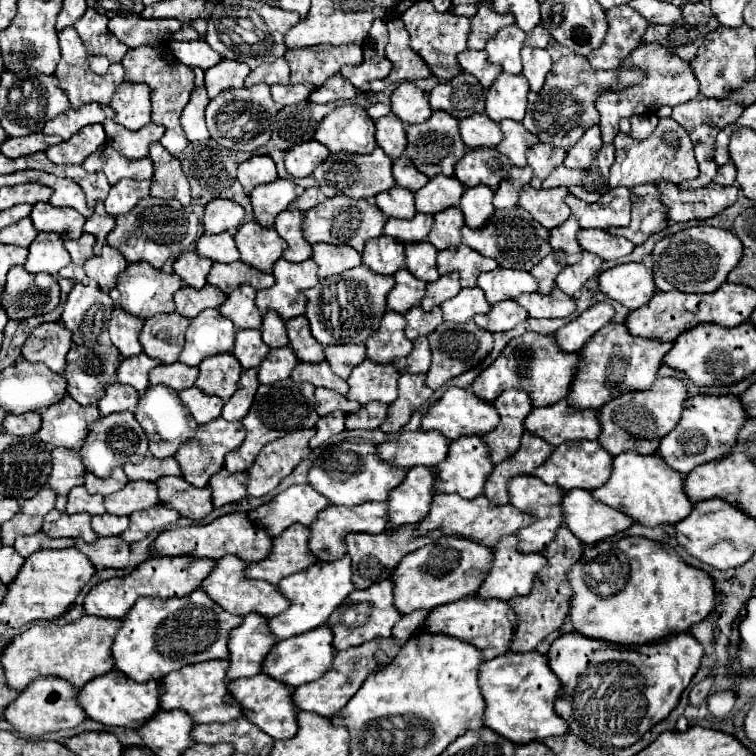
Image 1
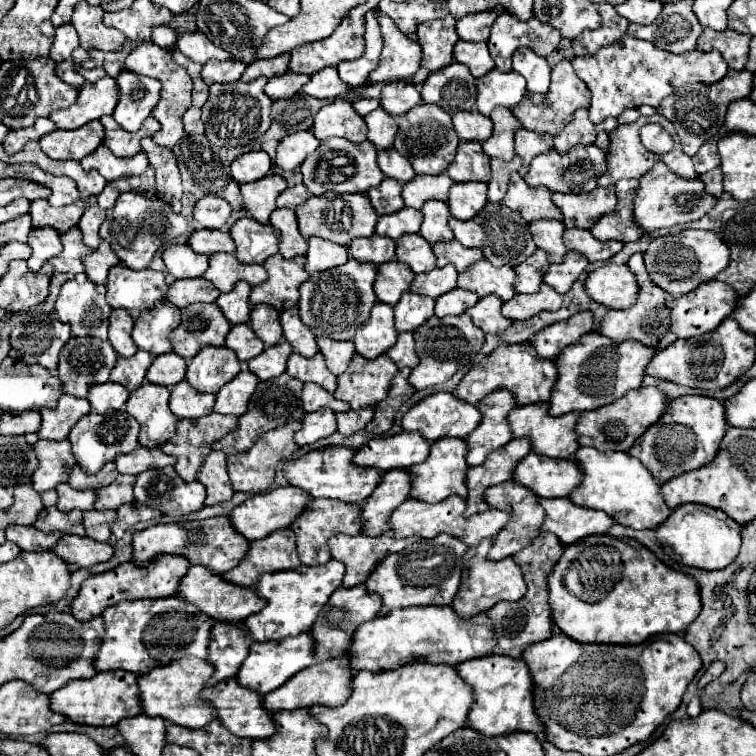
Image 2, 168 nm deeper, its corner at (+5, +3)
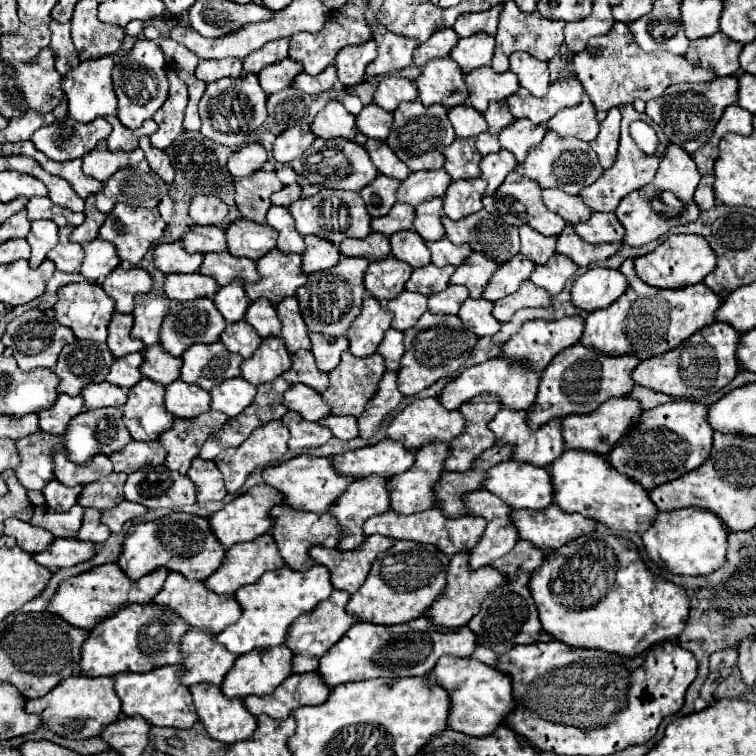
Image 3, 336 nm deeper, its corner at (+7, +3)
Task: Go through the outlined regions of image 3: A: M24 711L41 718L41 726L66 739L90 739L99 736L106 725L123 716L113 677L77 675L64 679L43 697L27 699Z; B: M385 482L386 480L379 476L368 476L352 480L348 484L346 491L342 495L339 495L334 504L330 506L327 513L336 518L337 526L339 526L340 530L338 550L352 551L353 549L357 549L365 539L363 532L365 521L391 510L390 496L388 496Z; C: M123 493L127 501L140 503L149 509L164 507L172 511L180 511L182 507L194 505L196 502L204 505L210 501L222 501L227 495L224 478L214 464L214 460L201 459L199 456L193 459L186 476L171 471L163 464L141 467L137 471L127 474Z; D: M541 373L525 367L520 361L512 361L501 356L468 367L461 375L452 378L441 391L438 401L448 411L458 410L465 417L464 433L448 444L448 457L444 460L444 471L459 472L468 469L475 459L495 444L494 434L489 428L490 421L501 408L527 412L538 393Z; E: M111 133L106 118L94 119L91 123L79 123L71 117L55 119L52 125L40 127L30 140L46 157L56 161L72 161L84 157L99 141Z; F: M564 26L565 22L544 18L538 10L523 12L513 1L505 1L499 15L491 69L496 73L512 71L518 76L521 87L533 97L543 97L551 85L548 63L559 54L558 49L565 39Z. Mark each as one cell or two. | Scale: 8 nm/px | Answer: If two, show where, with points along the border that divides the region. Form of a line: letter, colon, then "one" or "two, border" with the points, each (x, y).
A: one
B: one
C: two, border (186, 475), (195, 486), (195, 498), (197, 501)
D: two, border (501, 407), (492, 395), (483, 393), (467, 400), (457, 409)
E: one
F: two, border (547, 63), (528, 52), (515, 51), (508, 58), (509, 69)

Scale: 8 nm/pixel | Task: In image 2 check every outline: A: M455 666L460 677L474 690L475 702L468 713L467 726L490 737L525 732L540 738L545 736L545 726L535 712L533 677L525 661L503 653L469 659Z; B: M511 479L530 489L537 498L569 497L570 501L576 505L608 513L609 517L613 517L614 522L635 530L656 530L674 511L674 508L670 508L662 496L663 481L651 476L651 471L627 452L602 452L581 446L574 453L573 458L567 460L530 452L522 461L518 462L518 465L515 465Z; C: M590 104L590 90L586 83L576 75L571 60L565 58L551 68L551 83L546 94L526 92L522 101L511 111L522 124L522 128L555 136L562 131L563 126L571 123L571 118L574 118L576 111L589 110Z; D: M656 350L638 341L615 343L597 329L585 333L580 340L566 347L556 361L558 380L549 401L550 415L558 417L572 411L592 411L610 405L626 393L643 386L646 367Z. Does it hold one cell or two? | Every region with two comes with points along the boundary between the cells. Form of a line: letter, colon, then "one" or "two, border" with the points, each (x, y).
A: one
B: two, border (573, 457), (582, 471), (582, 479), (569, 496)
C: one
D: one

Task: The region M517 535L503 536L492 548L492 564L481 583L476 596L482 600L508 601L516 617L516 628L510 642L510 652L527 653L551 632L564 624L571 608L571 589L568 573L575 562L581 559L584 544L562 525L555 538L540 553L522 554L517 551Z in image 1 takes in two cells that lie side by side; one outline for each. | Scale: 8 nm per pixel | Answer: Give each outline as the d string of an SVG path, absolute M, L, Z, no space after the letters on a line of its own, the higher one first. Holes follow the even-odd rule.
M562 525L555 533L552 542L540 552L546 559L546 565L539 569L533 583L531 592L527 595L513 597L508 601L511 611L516 617L516 628L510 642L510 652L527 653L536 650L536 646L551 632L555 632L564 624L571 608L571 589L569 587L568 573L575 562L581 559L584 544L576 539L572 532Z
M517 535L503 536L492 548L492 564L488 568L487 576L481 583L476 596L482 600L496 599L511 601L531 592L539 569L546 565L546 559L540 553L522 554L517 551Z

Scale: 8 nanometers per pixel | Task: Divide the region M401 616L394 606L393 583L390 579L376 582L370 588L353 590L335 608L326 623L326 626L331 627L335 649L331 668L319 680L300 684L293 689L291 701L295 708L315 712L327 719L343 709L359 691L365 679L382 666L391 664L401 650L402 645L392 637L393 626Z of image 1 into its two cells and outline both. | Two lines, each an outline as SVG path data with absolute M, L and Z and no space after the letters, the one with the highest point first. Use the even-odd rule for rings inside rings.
M386 579L376 582L370 588L353 590L350 596L347 596L347 599L331 613L326 626L331 627L335 651L346 650L352 646L361 646L370 640L392 637L393 626L401 616L394 606L393 583L390 579Z
M389 637L387 639L370 640L370 642L361 644L361 646L352 646L346 648L346 650L335 651L331 668L328 668L319 680L300 684L299 687L294 688L291 701L293 701L295 708L300 711L315 712L328 719L347 705L347 702L355 696L365 679L372 672L391 664L401 647L402 645L396 641L396 638Z

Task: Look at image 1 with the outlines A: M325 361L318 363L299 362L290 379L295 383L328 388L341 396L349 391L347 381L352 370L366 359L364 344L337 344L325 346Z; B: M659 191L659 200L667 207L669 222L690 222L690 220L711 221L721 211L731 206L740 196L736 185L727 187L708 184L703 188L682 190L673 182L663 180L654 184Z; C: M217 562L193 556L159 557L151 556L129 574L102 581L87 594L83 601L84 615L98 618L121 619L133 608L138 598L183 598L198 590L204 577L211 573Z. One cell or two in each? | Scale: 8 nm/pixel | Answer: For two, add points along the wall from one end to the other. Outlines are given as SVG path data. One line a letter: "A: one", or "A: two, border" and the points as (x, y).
A: two, border (325, 361), (337, 375), (345, 380)
B: one
C: one

